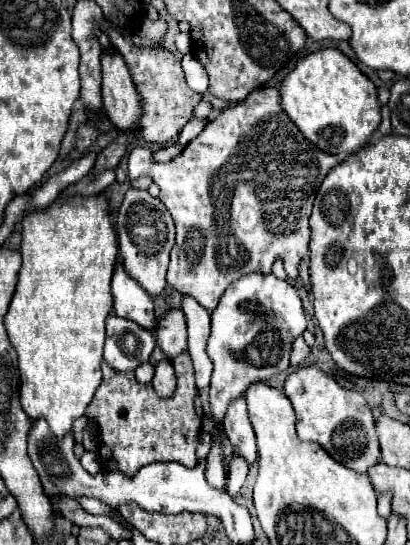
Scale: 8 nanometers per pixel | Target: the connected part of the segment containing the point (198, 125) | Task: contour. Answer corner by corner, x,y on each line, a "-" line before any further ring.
192,118
192,120
184,126
184,130
180,132
178,142
180,142
182,146
186,146
192,138
196,138
196,136
206,128
206,124
208,124
208,118

